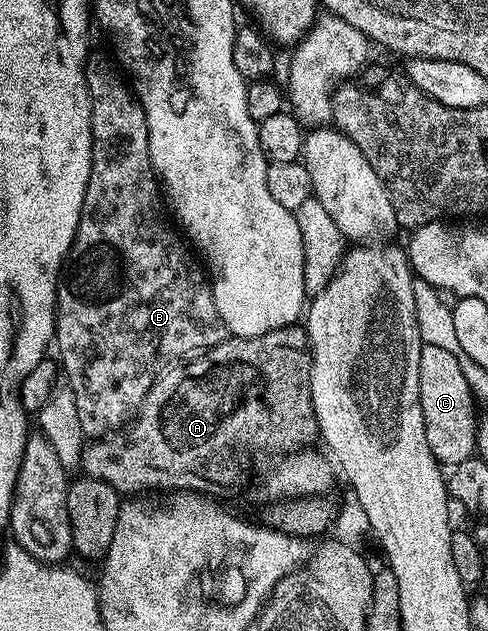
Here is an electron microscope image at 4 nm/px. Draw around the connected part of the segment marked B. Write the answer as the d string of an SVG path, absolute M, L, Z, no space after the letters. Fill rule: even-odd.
M93 54L90 55L87 61L89 97L93 99L93 109L91 110L93 165L91 166L91 178L87 186L83 210L81 211L81 221L77 227L77 237L73 240L71 255L64 265L63 275L60 277L57 286L55 352L57 348L58 354L56 353L56 355L59 357L60 367L63 369L64 375L65 372L69 375L67 386L75 394L79 426L86 438L108 436L110 432L116 432L124 428L126 424L130 423L131 417L140 408L145 400L145 395L151 390L151 386L157 381L157 377L161 375L163 370L168 369L174 362L181 362L194 354L204 352L206 348L214 348L216 344L221 344L227 338L227 329L219 310L215 306L213 285L206 269L199 263L198 257L191 251L190 245L179 235L178 229L176 227L173 227L174 229L169 228L168 222L165 221L166 209L163 207L163 196L159 191L159 177L154 172L153 163L151 162L147 118L141 101L137 99L134 89L130 85L129 88L125 85L126 77L123 75L122 69L112 59L110 60L105 56Z

